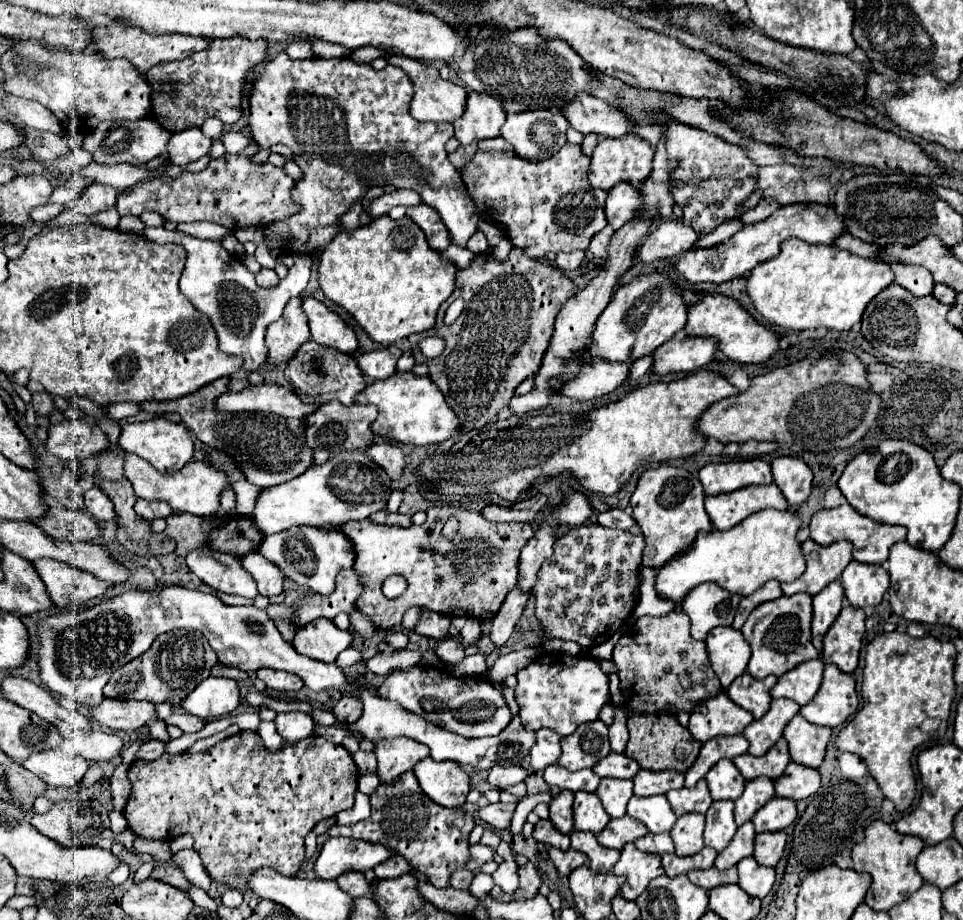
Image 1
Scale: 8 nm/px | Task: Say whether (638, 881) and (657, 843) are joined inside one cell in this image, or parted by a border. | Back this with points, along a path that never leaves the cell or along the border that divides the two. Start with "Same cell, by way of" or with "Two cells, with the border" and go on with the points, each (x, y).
Two cells, with the border (635, 843), (635, 846), (641, 852), (662, 855)

